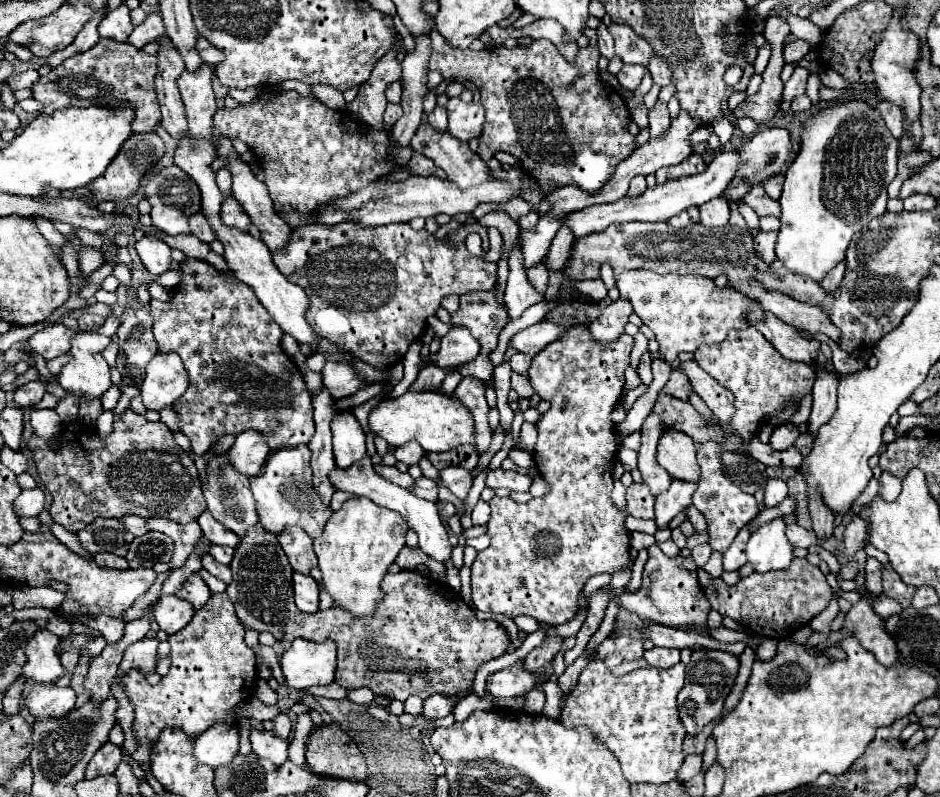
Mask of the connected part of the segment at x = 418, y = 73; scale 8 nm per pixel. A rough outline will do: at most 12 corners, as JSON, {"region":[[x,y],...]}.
{"region":[[430,36],[402,60],[402,110],[392,140],[408,146],[428,92]]}

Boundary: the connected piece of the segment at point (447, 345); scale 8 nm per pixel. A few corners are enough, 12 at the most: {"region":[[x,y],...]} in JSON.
{"region":[[450,328],[420,368],[460,366],[480,352],[466,328]]}

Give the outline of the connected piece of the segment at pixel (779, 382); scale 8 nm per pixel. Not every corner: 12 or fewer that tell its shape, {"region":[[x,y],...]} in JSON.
{"region":[[732,330],[694,360],[736,396],[722,426],[748,440],[758,422],[800,402],[808,364],[756,330]]}

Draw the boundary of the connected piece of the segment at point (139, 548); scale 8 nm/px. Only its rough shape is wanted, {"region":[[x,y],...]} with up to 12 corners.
{"region":[[160,532],[134,538],[130,568],[152,568],[170,562],[174,542]]}

